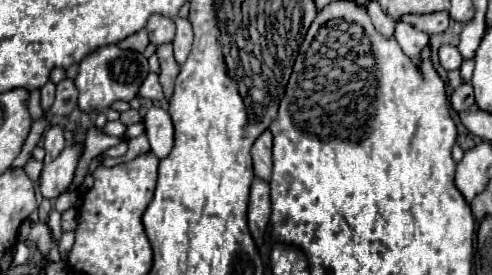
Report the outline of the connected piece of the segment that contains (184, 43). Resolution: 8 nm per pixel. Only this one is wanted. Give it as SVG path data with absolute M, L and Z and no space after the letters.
M176 18L176 38L174 38L174 56L176 56L176 62L178 64L184 64L188 52L190 52L190 46L192 46L192 24L188 18Z

